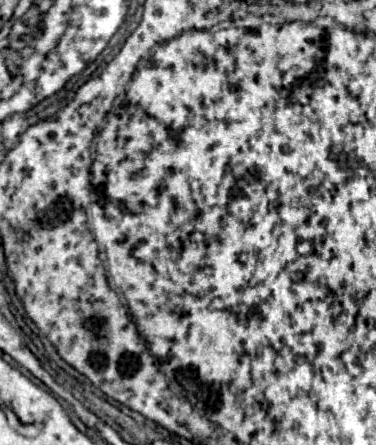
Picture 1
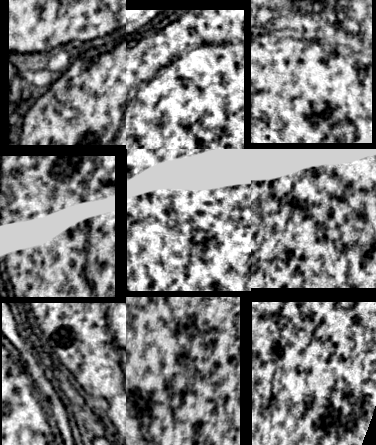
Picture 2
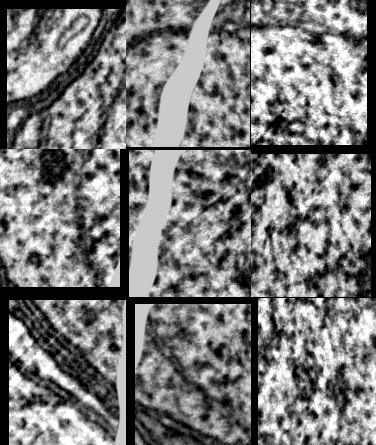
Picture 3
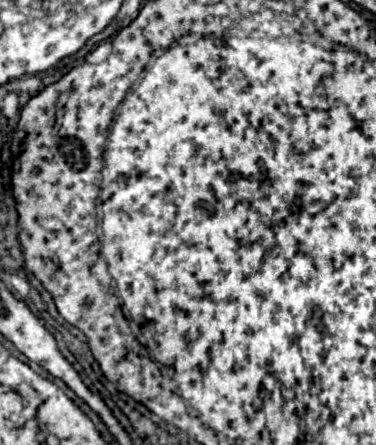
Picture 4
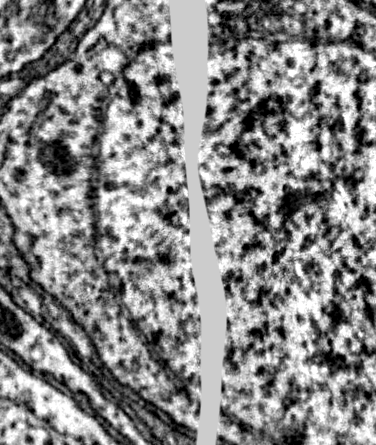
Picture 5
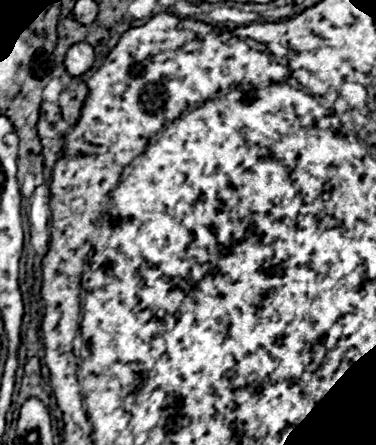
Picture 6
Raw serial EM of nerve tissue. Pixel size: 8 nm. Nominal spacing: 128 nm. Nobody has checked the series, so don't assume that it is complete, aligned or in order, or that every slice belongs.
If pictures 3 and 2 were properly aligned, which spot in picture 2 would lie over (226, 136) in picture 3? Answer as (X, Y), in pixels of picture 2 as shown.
(226, 137)

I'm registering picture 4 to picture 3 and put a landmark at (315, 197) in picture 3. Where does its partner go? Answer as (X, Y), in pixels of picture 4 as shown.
(309, 199)

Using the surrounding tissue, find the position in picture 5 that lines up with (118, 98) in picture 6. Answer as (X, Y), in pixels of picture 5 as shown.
(35, 183)

